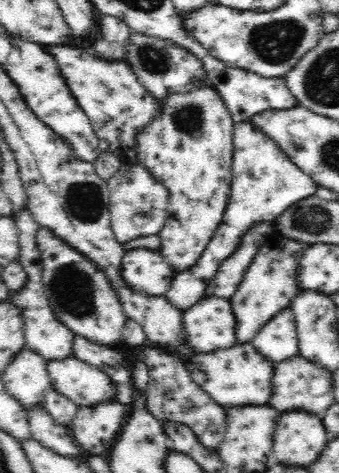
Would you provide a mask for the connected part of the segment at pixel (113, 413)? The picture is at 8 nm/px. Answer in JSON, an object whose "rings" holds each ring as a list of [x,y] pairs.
{"rings":[[[116,399],[99,405],[80,406],[68,425],[70,434],[84,453],[101,455],[111,447],[115,435],[121,433],[127,415],[125,404]]]}

